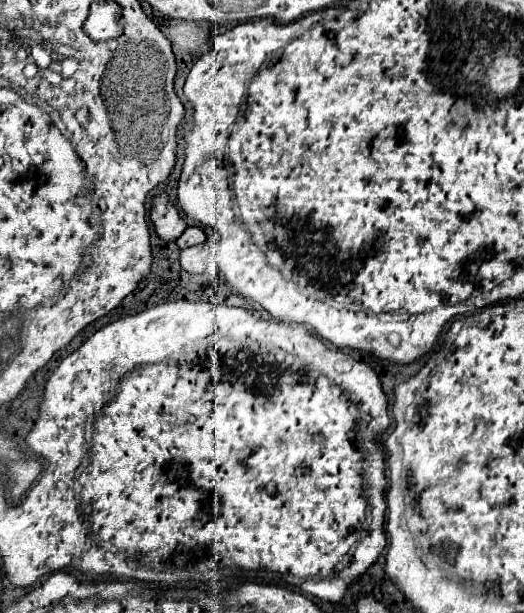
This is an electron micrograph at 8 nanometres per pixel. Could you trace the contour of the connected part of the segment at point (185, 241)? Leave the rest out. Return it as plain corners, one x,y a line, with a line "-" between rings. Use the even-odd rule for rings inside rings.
187,227
185,233
177,239
179,249
187,249
187,247
193,247
193,245
199,245
199,243
205,243
205,233
199,227

